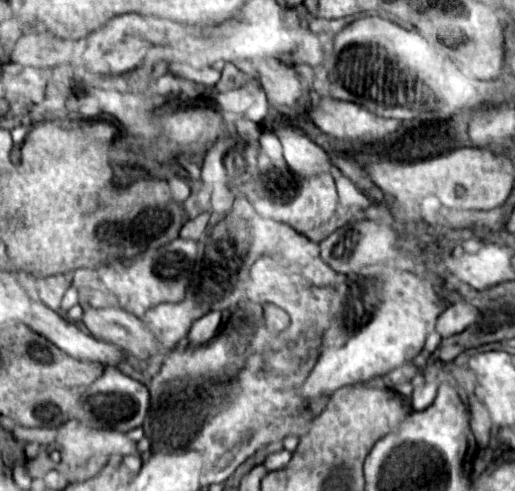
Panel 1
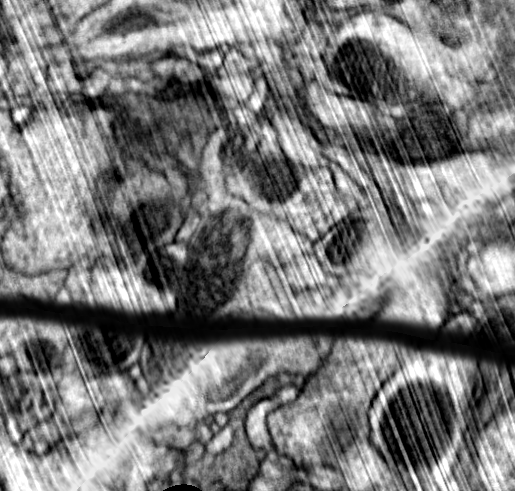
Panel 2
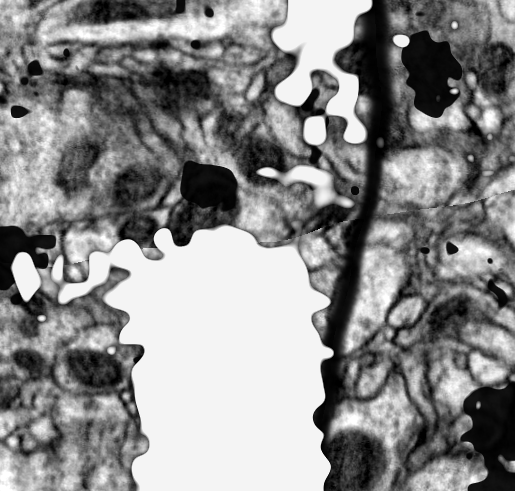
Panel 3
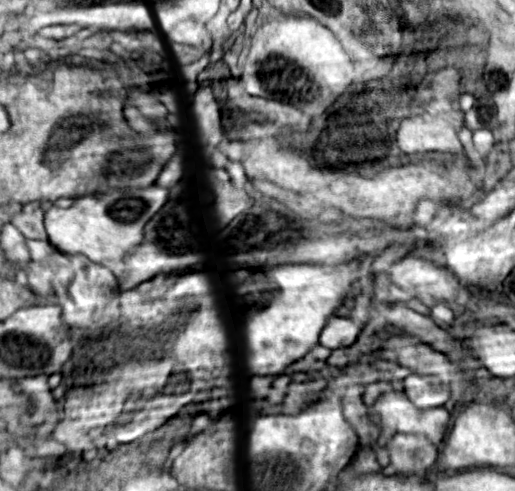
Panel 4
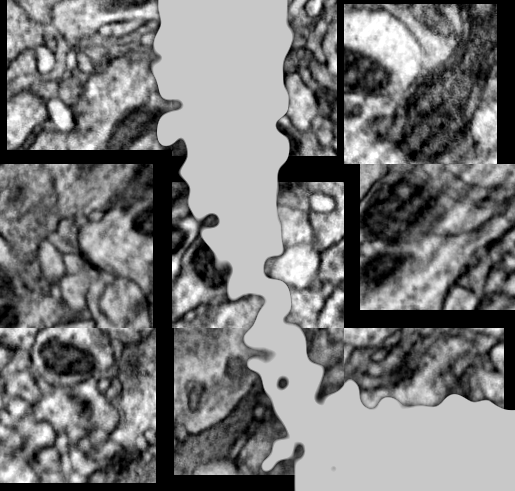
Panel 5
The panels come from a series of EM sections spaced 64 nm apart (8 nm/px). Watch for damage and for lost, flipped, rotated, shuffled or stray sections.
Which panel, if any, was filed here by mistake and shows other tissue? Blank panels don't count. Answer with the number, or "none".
none

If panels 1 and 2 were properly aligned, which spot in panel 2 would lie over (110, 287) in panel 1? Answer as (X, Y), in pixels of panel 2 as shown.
(103, 291)

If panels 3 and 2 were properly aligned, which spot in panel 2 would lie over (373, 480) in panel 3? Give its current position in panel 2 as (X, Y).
(439, 441)

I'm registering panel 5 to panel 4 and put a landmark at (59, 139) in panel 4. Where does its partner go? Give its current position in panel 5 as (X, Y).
(120, 137)

